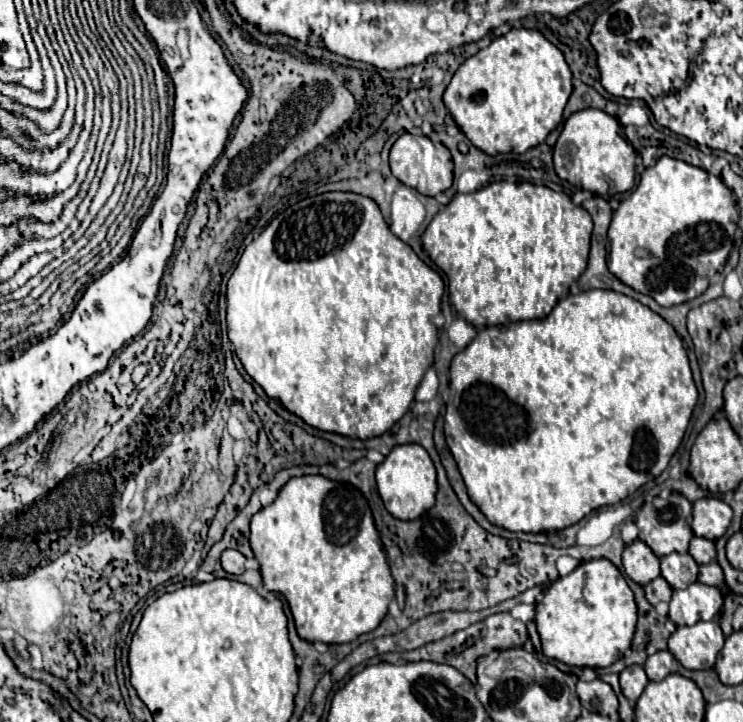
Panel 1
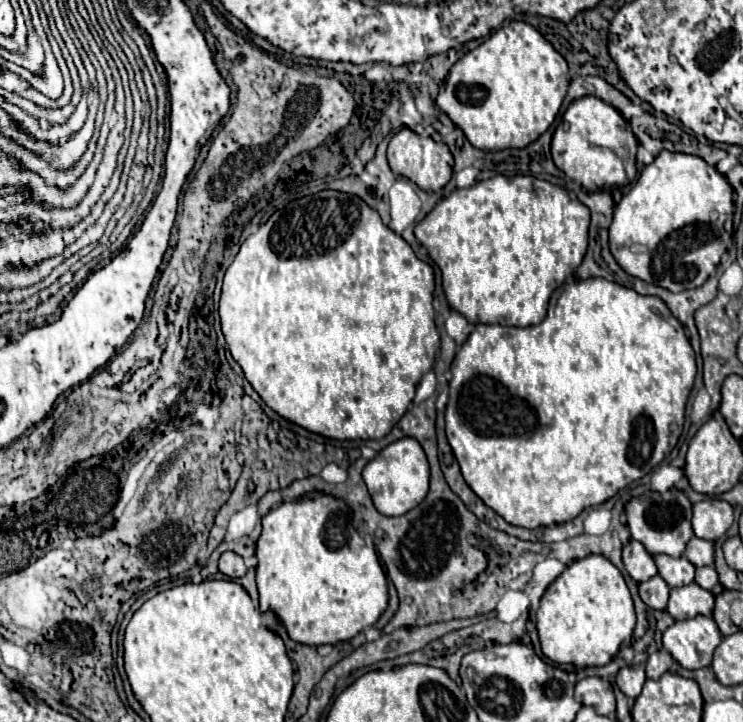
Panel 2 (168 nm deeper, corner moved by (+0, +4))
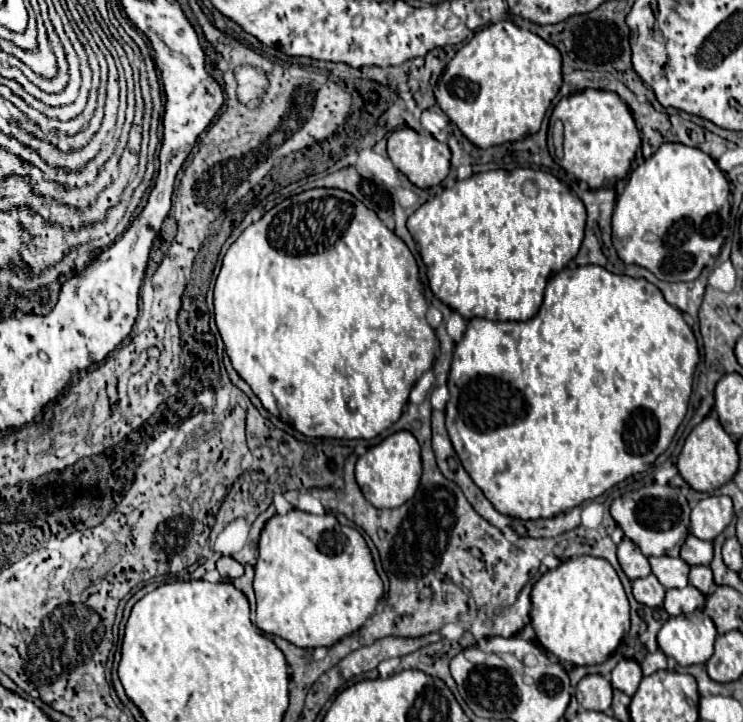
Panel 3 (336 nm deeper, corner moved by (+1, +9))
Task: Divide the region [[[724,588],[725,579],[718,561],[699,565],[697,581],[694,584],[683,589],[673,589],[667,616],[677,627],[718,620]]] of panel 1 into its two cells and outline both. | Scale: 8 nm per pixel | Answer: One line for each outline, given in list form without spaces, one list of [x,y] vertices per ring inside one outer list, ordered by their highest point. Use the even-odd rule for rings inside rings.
[[[718,561],[699,565],[697,581],[701,582],[701,584],[706,584],[721,590],[726,588],[722,568],[719,567]]]
[[[698,581],[683,589],[673,589],[667,616],[677,627],[718,620],[723,594],[723,590]]]

